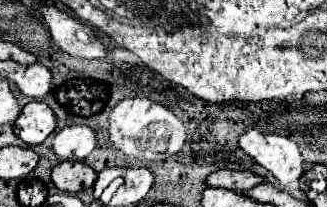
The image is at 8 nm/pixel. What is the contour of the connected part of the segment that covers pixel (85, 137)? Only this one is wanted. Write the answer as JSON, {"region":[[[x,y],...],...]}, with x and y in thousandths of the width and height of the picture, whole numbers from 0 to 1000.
{"region":[[[205,609],[168,647],[156,696],[187,773],[254,773],[291,705],[291,638],[272,609]]]}

